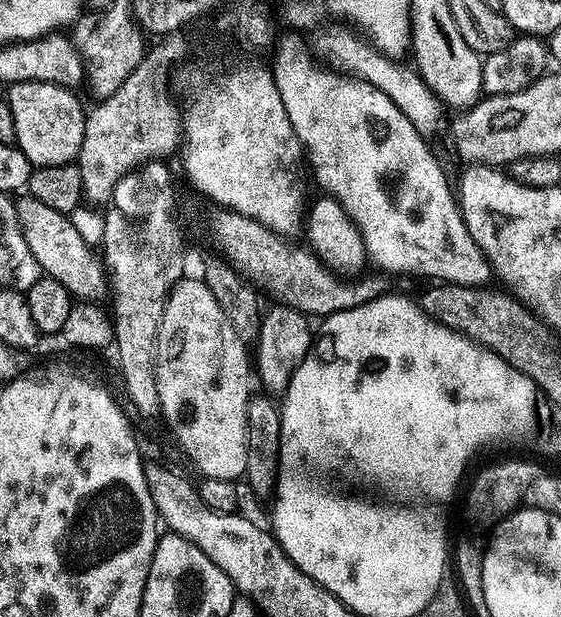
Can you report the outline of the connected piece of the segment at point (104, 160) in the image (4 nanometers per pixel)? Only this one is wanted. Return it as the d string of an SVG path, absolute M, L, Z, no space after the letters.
M146 70L146 86L134 86L134 78L128 76L112 96L101 99L99 106L87 113L84 140L76 159L87 203L109 203L119 180L143 159L155 156L164 160L174 149L174 153L179 149L184 138L184 117L178 111L179 103L172 97L169 81L167 70Z

